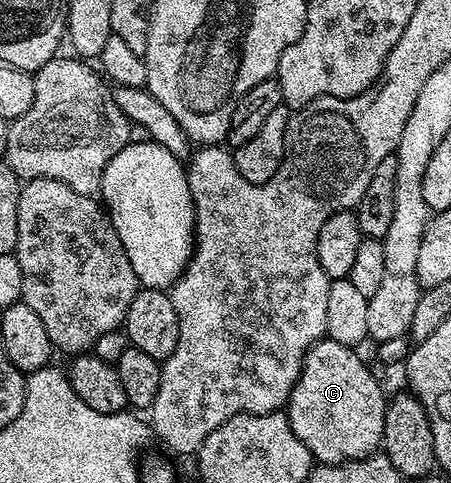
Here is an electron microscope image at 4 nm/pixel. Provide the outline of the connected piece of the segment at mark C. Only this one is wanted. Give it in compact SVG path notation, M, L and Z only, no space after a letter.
M330 339L319 341L303 360L303 370L287 401L285 412L297 439L309 447L312 458L324 465L341 465L370 457L382 446L385 411L388 398L383 397L383 389L377 378L371 374L372 366L362 361L354 348Z

